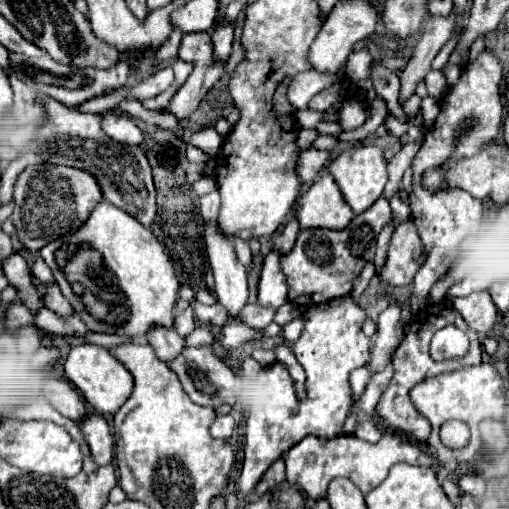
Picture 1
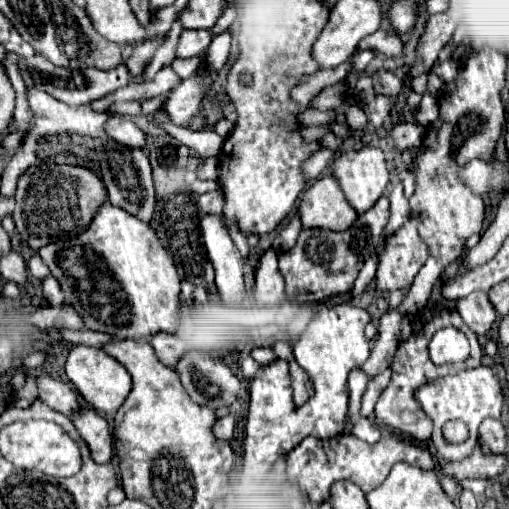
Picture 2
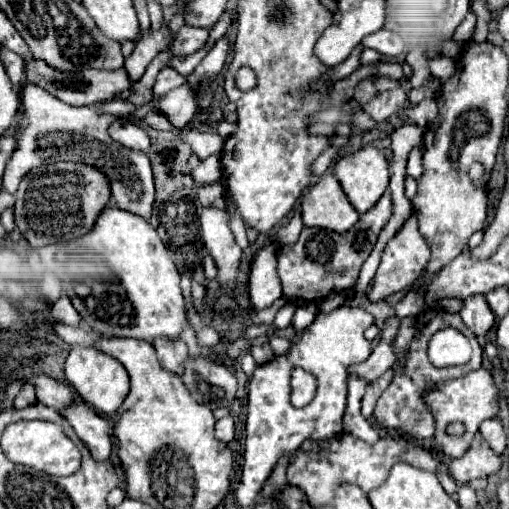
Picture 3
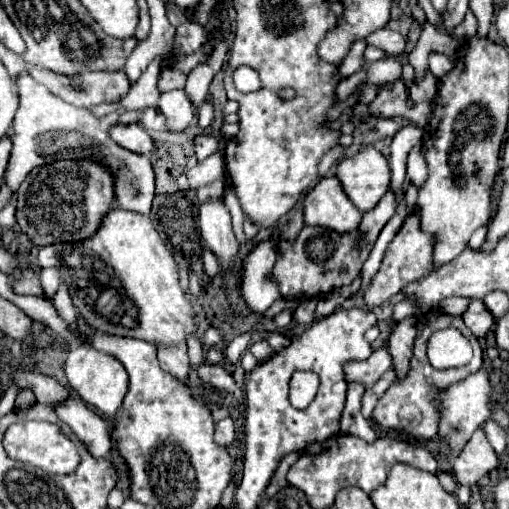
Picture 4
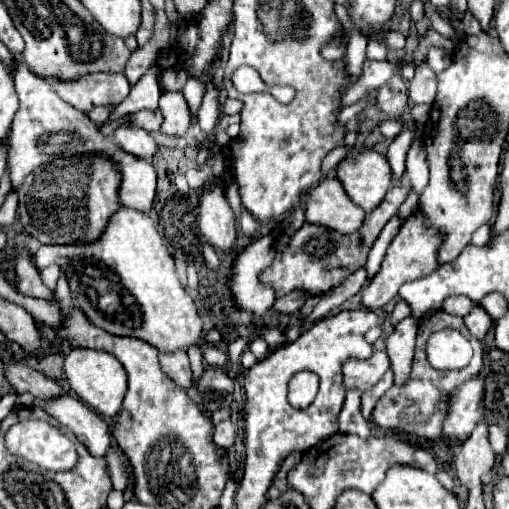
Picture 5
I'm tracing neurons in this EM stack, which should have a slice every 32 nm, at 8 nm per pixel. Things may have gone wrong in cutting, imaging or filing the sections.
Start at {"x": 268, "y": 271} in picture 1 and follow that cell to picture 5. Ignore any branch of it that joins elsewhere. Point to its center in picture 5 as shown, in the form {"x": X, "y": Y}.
{"x": 250, "y": 296}

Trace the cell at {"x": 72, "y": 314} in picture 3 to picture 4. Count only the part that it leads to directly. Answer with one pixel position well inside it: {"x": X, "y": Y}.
{"x": 63, "y": 302}

